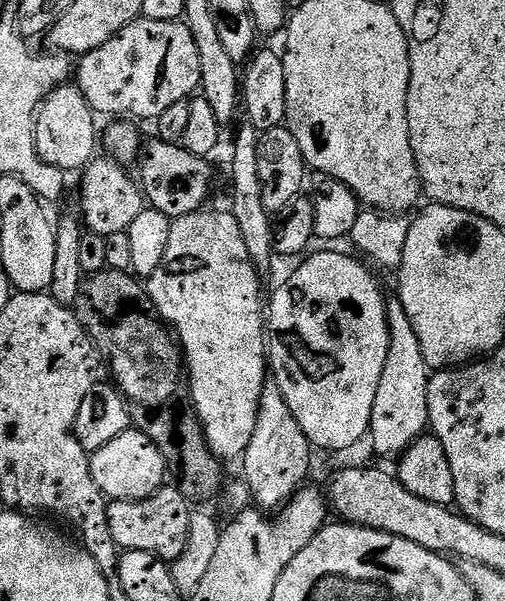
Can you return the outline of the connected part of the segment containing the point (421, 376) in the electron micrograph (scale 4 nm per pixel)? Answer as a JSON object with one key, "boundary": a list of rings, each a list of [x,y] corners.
{"boundary":[[[392,344],[389,359],[385,363],[385,375],[381,377],[371,416],[369,441],[375,444],[377,456],[402,458],[403,454],[411,448],[412,443],[428,432],[427,421],[429,425],[431,417],[429,387],[433,369],[427,364],[429,358],[418,344]]]}

